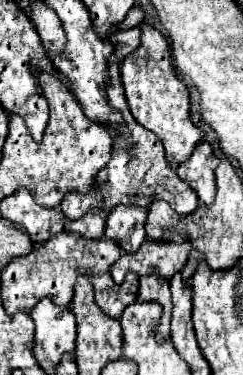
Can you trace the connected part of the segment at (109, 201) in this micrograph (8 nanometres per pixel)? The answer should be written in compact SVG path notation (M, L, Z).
M131 28L131 30L117 32L109 38L111 44L113 44L113 54L107 60L107 72L109 72L109 86L105 88L107 100L113 108L117 108L121 112L123 126L127 128L129 136L125 136L121 130L117 130L117 134L113 138L111 160L105 168L99 170L93 186L87 192L67 192L63 196L61 212L69 220L81 218L89 208L101 208L101 210L109 212L117 204L137 204L137 206L149 208L149 204L153 200L167 200L177 214L191 214L199 204L193 188L189 188L177 176L177 172L173 168L169 168L169 162L165 160L165 152L161 148L161 140L157 140L157 136L153 136L153 132L149 132L147 128L141 128L141 124L137 124L131 110L127 108L123 84L121 84L121 78L119 78L119 62L121 62L121 56L125 56L125 54L129 54L129 52L138 48L139 36L141 34L135 28Z

